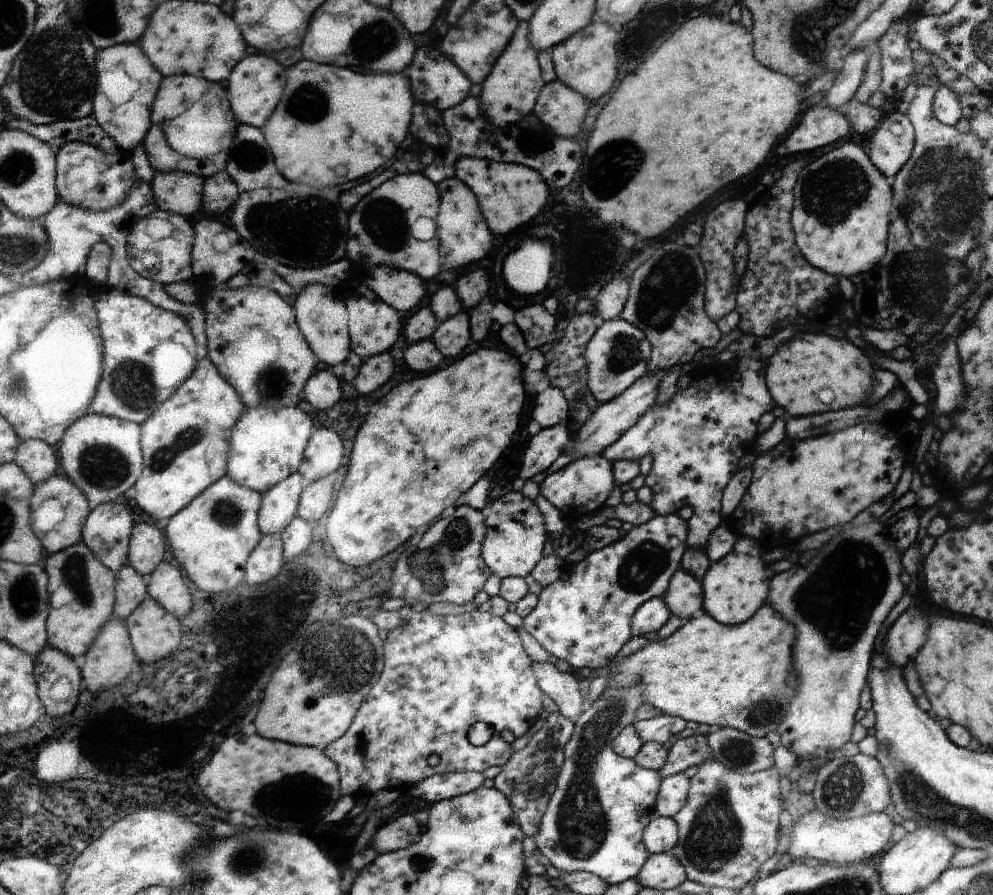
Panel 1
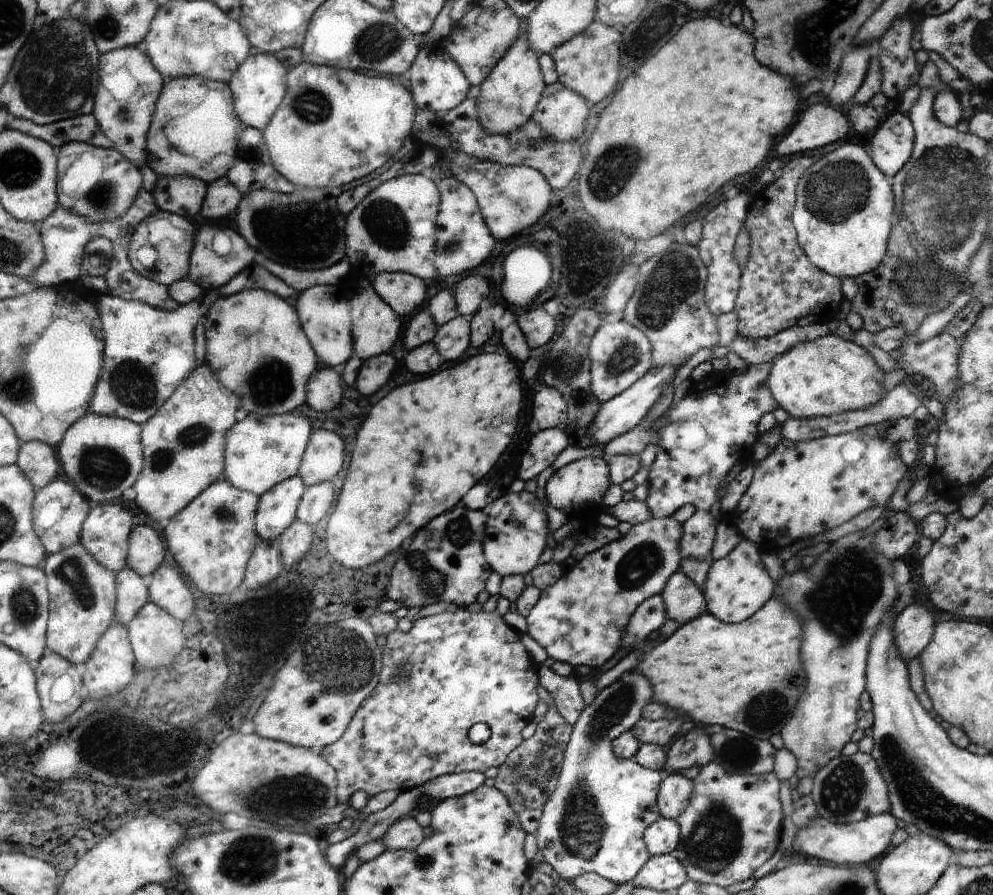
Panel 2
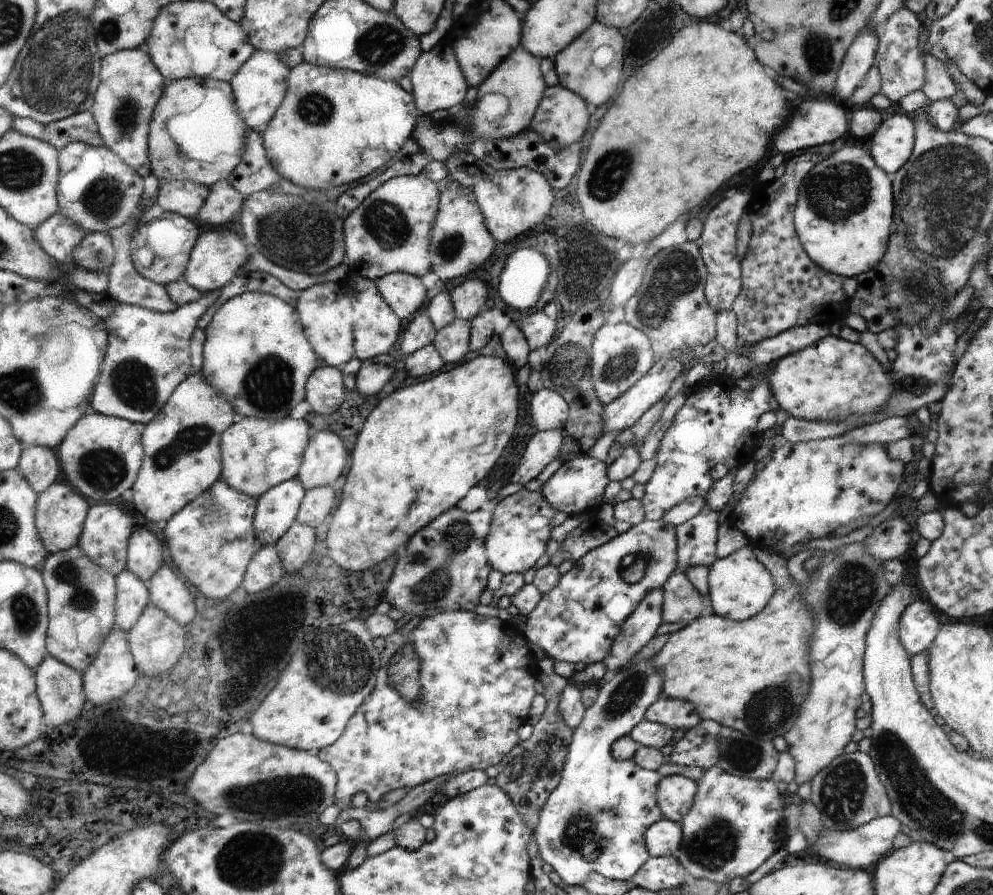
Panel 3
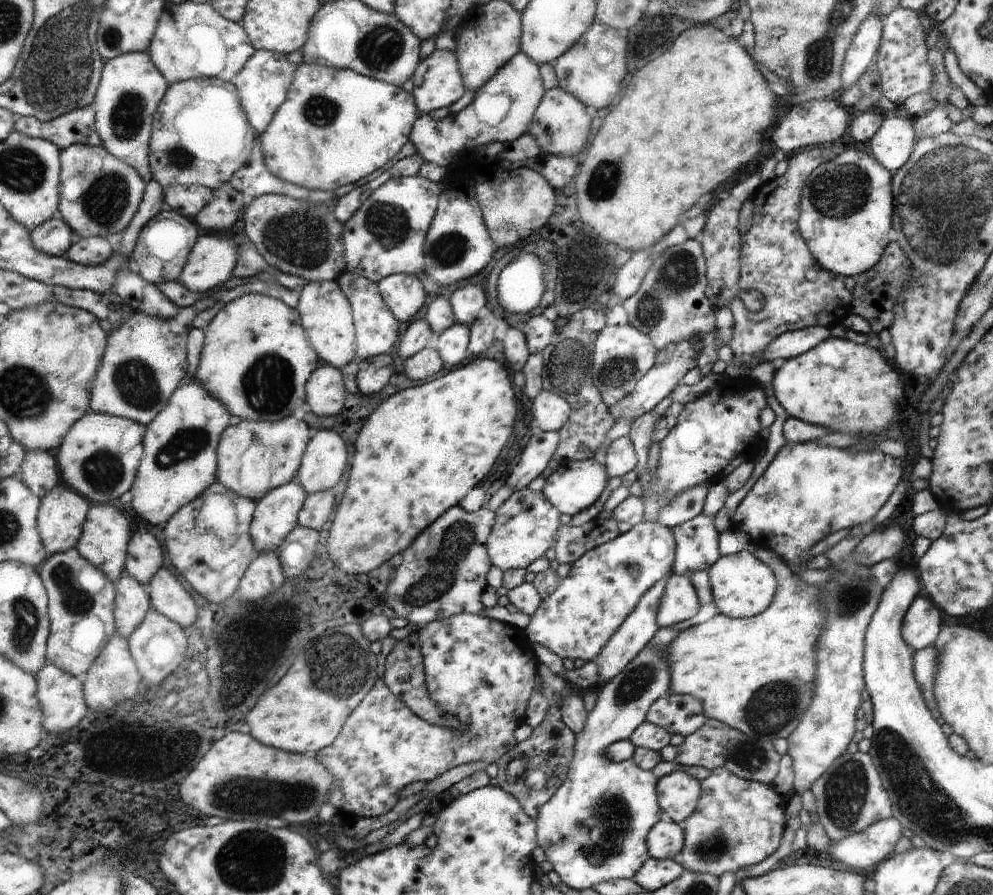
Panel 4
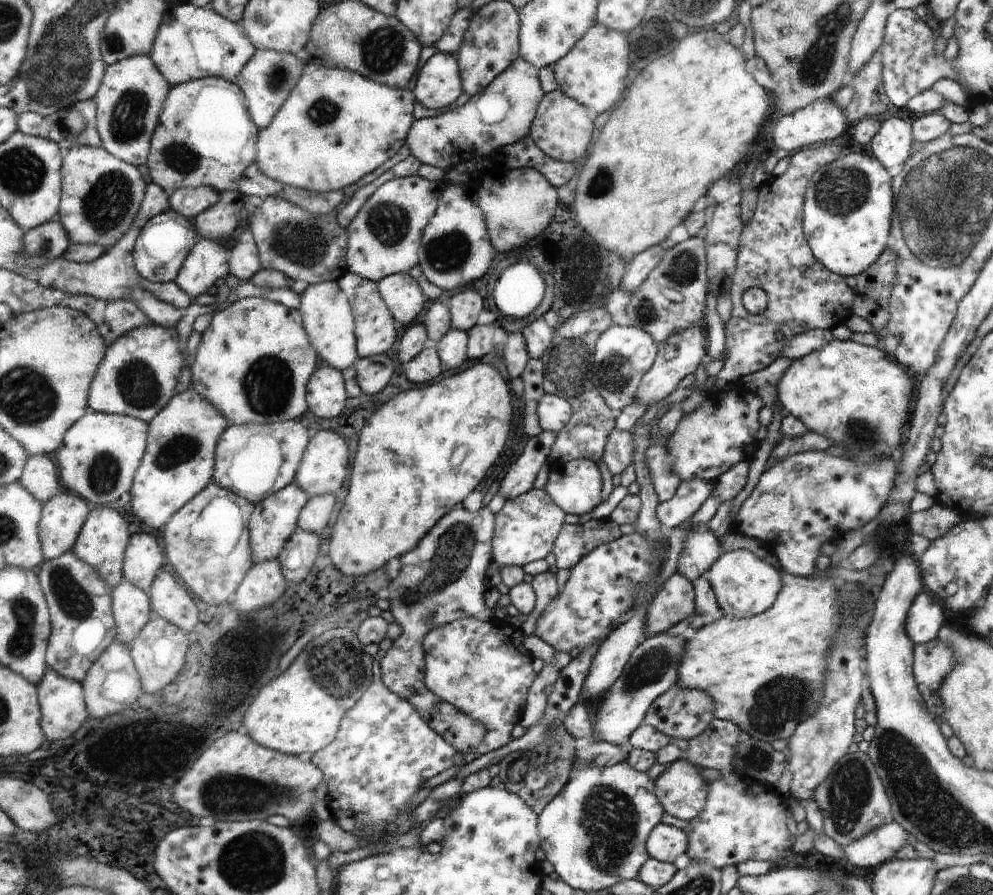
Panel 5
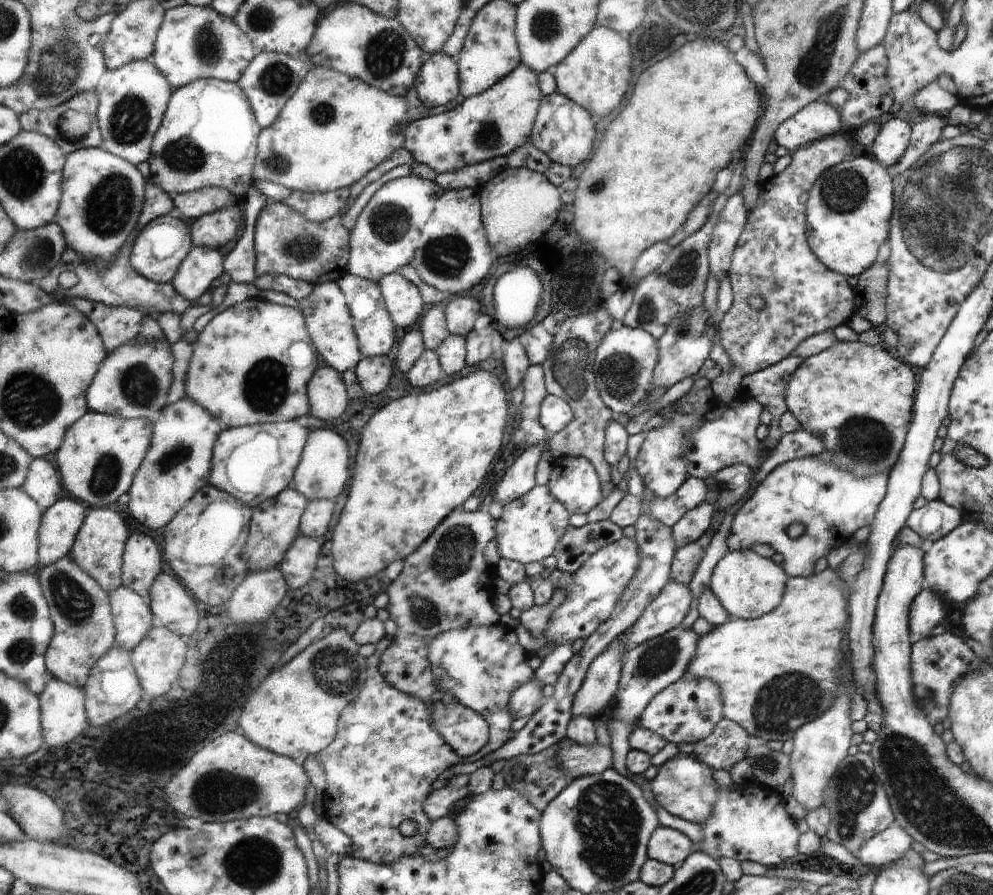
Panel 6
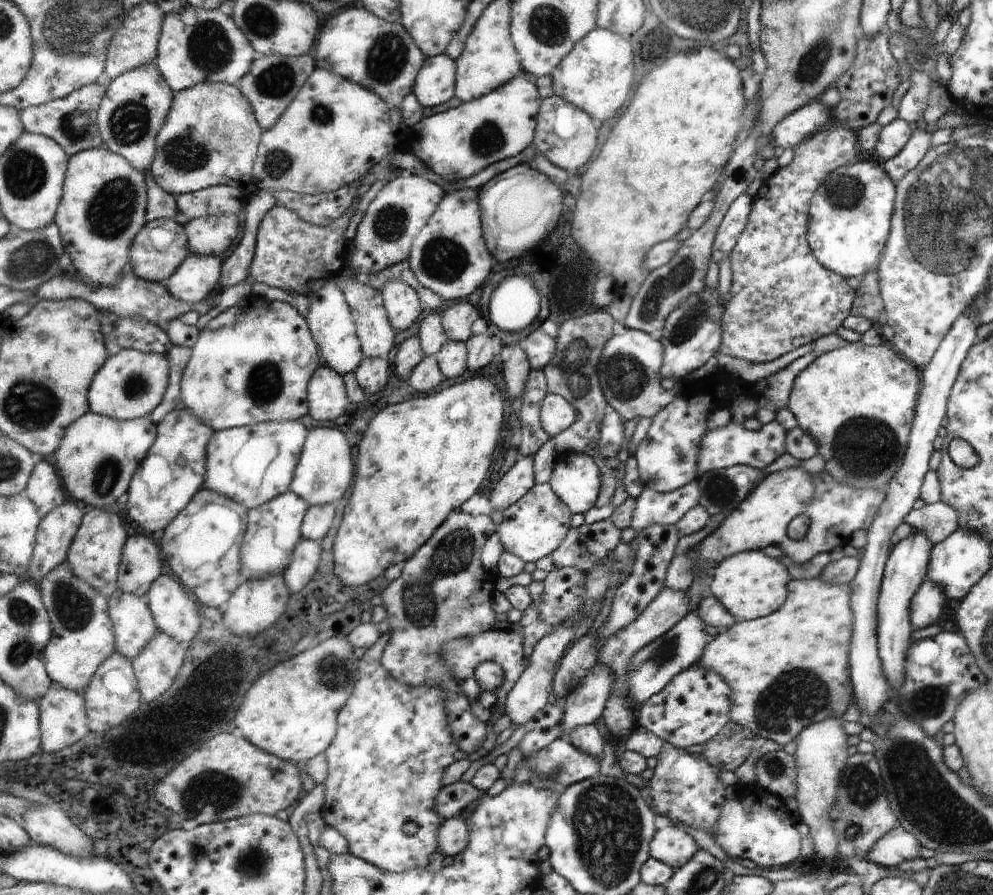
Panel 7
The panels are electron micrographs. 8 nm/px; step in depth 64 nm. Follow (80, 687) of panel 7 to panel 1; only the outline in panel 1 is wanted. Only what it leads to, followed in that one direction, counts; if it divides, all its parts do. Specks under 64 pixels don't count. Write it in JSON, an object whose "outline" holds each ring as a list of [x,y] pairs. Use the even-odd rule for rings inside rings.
{"outline":[[[81,542],[57,556],[47,556],[45,570],[49,572],[49,646],[67,652],[81,662],[95,646],[109,618],[115,616],[115,570],[105,566],[89,544]]]}

